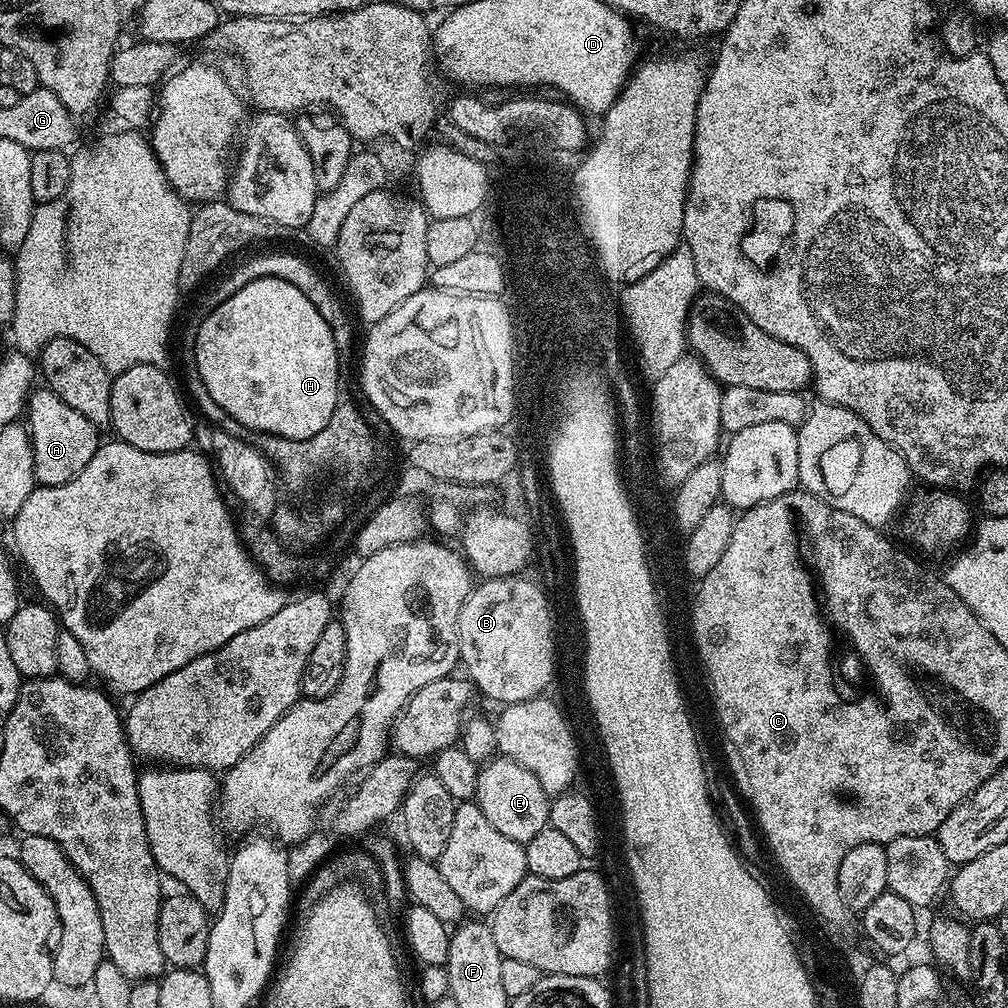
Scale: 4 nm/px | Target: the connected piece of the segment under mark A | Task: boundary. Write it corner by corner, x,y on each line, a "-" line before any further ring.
46,386
37,387
29,392
26,403
26,427
32,436
34,452
34,474
37,485
58,486
74,478
94,458
97,448
102,443
97,425
86,422
78,410
66,406
58,394
54,394

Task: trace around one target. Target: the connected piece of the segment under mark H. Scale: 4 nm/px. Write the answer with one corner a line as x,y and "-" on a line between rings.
258,278
254,282
242,286
242,290
238,290
238,294
226,298
226,302
222,302
213,312
207,313
200,321
202,321
200,329
196,332
194,369
201,376
206,389
209,390
210,397
214,398
214,402
218,406
222,406
222,410
226,410
226,414
230,418
234,418
242,426
255,432
281,435
282,438
289,438
289,436
310,438
310,432
316,434
316,427
319,424
324,424
326,415
328,412
332,412
332,400
336,400
336,385
342,382
342,375
340,375
342,357
340,349
334,342
333,325
328,324
326,318
322,318
322,314
318,314
318,310
314,310
310,306
310,298
306,298
306,294
302,294
302,290
298,290
298,286
290,286
282,278

